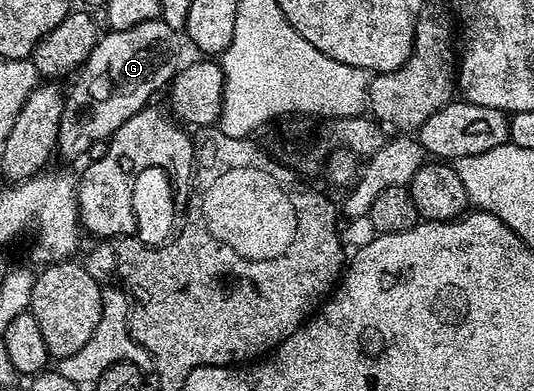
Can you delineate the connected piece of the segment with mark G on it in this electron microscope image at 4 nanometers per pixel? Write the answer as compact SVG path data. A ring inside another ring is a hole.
M161 18L143 21L130 30L114 30L104 33L95 45L93 52L84 62L73 88L64 97L61 124L58 125L58 144L56 151L67 160L77 160L93 146L114 137L117 128L123 126L137 112L146 107L154 98L156 90L163 89L178 73L179 64L175 58L179 52L178 33L169 28Z

